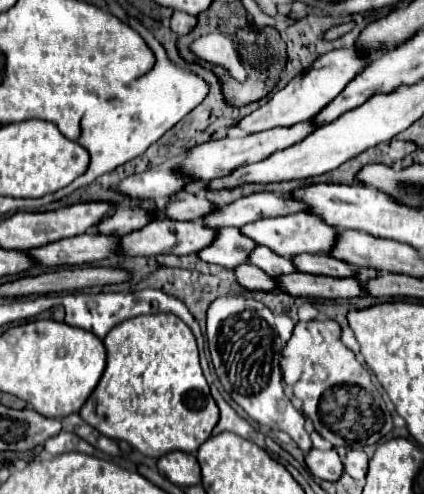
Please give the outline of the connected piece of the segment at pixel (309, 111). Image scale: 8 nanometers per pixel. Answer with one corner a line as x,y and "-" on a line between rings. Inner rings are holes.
356,46
340,48
340,50
332,50
328,54
322,54
302,74
294,76
286,84
286,88
276,92
264,106
260,106
258,110
254,110
246,118
242,118
242,122
238,122
238,126
244,132
252,134
252,132
270,130
276,126
292,126
292,124
304,122
308,118
314,118
318,114
318,110
326,108
342,92
342,88
346,88
358,76
358,72
362,72
374,58
376,58
374,52
366,54
366,50
364,50
364,54
362,54
362,48
356,48

